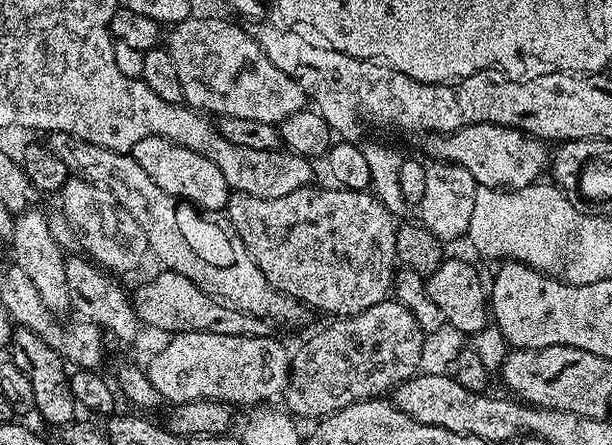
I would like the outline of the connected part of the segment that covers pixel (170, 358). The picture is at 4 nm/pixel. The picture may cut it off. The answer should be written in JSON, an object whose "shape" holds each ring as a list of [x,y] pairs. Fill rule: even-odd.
{"shape":[[[178,332],[171,337],[169,344],[164,344],[146,363],[150,386],[158,390],[161,401],[175,406],[195,400],[223,400],[233,406],[248,404],[256,406],[261,402],[272,402],[281,395],[288,385],[290,367],[289,349],[284,349],[274,338],[266,336],[231,336],[213,332]]]}

